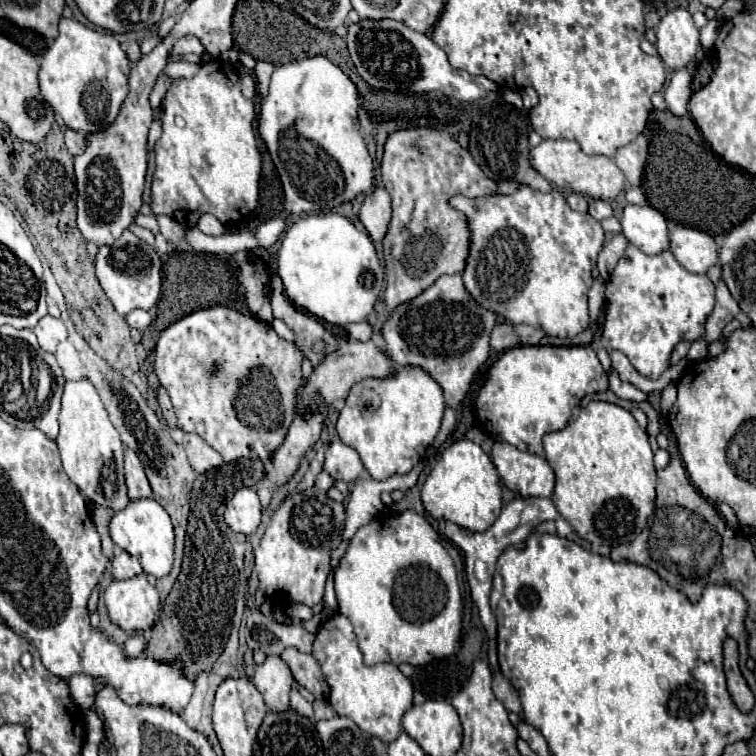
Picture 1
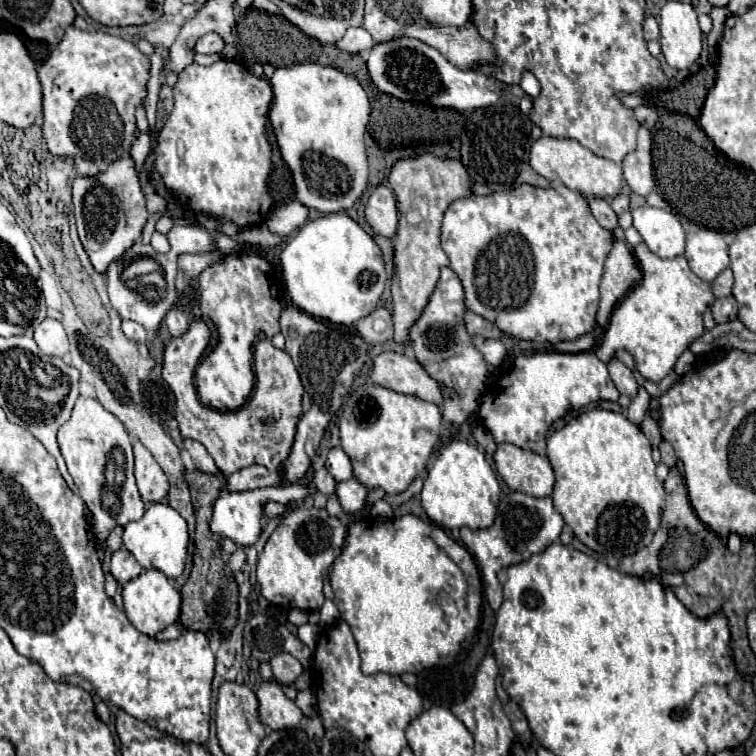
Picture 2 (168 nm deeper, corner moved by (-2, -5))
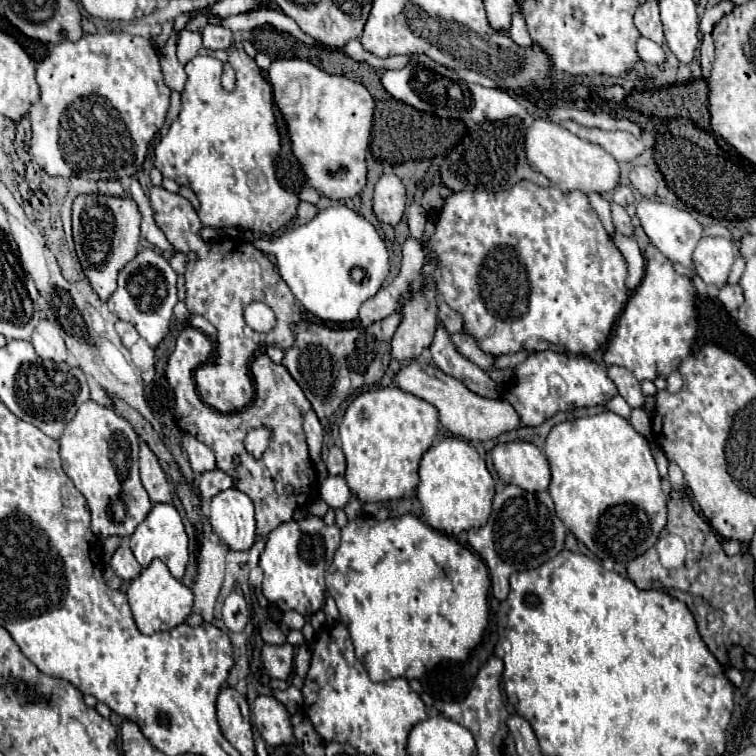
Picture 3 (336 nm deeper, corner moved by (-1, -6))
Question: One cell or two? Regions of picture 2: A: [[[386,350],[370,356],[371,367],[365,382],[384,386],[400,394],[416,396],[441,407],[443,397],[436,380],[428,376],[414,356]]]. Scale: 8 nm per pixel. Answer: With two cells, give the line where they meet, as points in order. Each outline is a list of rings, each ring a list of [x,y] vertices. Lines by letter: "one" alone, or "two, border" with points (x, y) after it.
A: one

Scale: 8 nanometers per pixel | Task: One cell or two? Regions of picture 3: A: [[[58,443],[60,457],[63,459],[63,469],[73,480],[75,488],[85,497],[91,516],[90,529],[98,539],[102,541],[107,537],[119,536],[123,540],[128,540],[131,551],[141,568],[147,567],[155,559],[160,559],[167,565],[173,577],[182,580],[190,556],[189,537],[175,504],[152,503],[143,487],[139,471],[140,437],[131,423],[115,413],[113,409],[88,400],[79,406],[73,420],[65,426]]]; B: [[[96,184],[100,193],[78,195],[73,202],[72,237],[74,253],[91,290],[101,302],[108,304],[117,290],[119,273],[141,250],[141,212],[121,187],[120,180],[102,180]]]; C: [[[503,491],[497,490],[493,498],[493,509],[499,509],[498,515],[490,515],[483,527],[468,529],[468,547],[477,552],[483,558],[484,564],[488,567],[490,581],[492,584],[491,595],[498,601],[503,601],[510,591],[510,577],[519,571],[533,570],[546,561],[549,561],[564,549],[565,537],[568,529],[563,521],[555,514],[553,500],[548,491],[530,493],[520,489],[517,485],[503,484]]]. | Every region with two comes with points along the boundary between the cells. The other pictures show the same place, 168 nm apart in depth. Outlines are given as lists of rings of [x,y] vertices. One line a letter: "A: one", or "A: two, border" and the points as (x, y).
A: two, border (153, 503), (140, 522), (128, 540)
B: two, border (100, 193), (113, 196), (127, 196)
C: one

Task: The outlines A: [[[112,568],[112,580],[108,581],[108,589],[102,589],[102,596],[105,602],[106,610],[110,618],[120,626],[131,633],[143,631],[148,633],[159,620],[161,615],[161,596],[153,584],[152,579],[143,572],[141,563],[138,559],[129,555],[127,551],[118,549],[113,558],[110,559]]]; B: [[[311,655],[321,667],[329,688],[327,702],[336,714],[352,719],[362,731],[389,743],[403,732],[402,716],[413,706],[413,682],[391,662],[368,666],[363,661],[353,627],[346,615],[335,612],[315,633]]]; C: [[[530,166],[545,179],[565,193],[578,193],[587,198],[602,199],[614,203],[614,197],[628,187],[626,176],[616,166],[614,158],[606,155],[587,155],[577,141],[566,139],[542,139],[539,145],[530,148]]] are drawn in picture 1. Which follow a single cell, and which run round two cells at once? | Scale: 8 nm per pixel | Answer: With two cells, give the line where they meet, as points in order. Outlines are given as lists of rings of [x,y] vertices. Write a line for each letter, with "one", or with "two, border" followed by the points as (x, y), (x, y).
A: two, border (142, 572), (129, 578), (112, 579)
B: one
C: one

